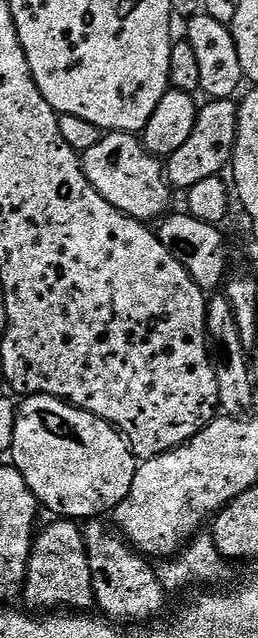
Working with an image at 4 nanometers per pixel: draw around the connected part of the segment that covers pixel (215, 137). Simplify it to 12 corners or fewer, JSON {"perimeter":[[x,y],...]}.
{"perimeter":[[238,103],[198,109],[191,136],[167,159],[169,185],[188,192],[233,160]]}

